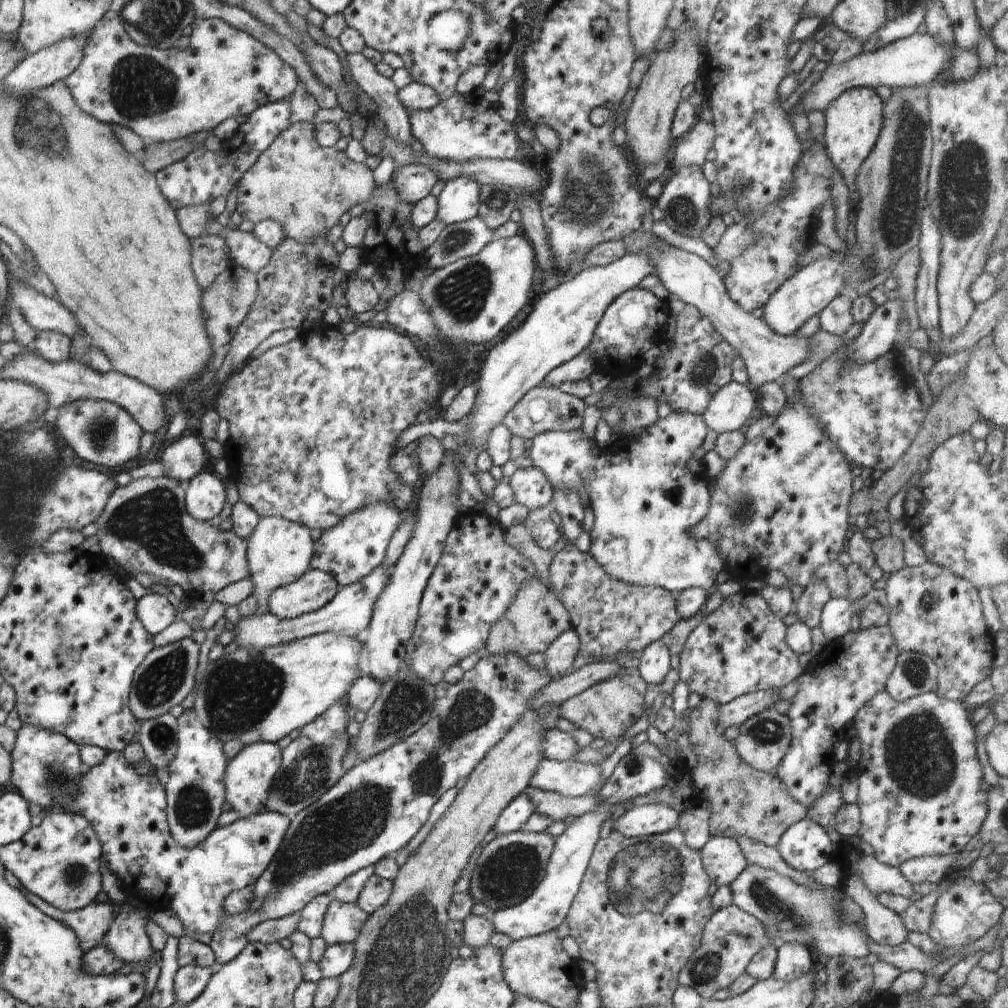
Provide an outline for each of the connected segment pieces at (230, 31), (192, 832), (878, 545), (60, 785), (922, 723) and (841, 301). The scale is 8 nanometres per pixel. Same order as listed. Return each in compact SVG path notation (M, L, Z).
M121 12L104 13L90 32L79 68L64 82L72 89L84 112L109 125L122 125L133 130L144 143L167 143L202 130L212 131L228 117L238 114L248 116L259 106L284 100L299 84L291 64L282 61L277 52L222 19L195 16L191 24L191 44L184 50L178 50L136 43L126 33L123 18Z
M192 708L183 710L177 718L177 723L177 753L169 764L170 774L165 786L167 821L172 838L181 847L189 849L206 841L207 836L218 827L218 817L222 814L222 804L225 802L223 778L228 761L224 756L223 742L220 742L205 726L202 726Z
M891 534L875 538L870 542L870 549L875 563L883 572L890 574L905 567L903 559L903 542Z
M22 725L17 731L15 745L10 752L10 782L16 786L18 794L23 795L28 802L38 804L43 813L72 813L80 794L80 780L85 776L84 772L76 772L82 764L81 754L78 754L80 749L67 735L37 726Z
M885 690L880 691L878 694L875 694L870 700L866 701L860 708L856 711L855 717L853 718L852 726L855 728L858 742L860 744L856 744L856 748L858 748L858 754L860 754L860 758L856 760L856 765L854 767L854 772L856 774L856 784L858 784L858 790L856 790L856 804L858 805L860 811L860 828L856 836L860 839L864 840L864 842L868 842L870 846L874 849L873 855L884 864L899 867L904 861L908 859L923 857L923 856L938 856L938 855L954 855L959 854L962 850L964 850L964 846L979 833L980 827L984 822L985 816L987 815L987 790L988 784L983 779L982 774L982 767L978 761L978 757L976 756L976 741L977 741L977 734L975 731L975 726L971 723L971 710L967 710L967 708L963 705L963 701L951 701L947 698L942 698L938 696L937 693L922 693L921 695L909 698L904 702L898 702L896 699L893 699Z
M835 296L832 302L820 311L819 328L830 334L843 335L855 323L851 313L852 303L850 297Z

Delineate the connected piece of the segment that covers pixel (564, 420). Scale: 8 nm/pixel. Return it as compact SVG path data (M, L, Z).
M532 387L502 419L502 424L516 436L534 438L546 431L577 431L582 429L583 400L560 391L558 387Z

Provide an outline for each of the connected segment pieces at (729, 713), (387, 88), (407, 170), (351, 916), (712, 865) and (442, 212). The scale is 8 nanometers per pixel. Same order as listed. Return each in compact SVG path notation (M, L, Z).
M759 690L739 696L723 703L719 710L719 721L728 728L737 728L751 716L774 707L780 700L778 691Z
M362 53L346 55L346 64L352 80L376 102L377 114L385 122L388 137L410 145L414 138L409 116L397 97L398 88L392 79L382 76Z
M416 163L397 166L391 175L391 184L398 196L411 205L427 197L438 180L437 174L430 167Z
M332 896L323 920L321 937L327 946L353 943L359 937L360 929L368 917L369 914L357 903L346 904Z
M712 837L699 850L708 878L718 887L729 886L749 865L741 846L732 837Z
M456 177L445 183L437 196L436 219L446 226L474 218L479 213L481 185L470 177Z

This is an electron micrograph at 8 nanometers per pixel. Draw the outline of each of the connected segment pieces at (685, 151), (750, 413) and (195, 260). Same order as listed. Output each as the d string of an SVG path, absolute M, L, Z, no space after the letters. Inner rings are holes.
M698 119L698 122L674 144L670 165L675 168L698 165L706 162L706 154L713 147L715 130L713 124Z
M731 380L714 393L701 415L708 430L720 434L737 431L751 422L758 413L756 392Z
M202 234L191 239L191 267L198 283L204 290L217 276L230 266L229 246L220 235Z

